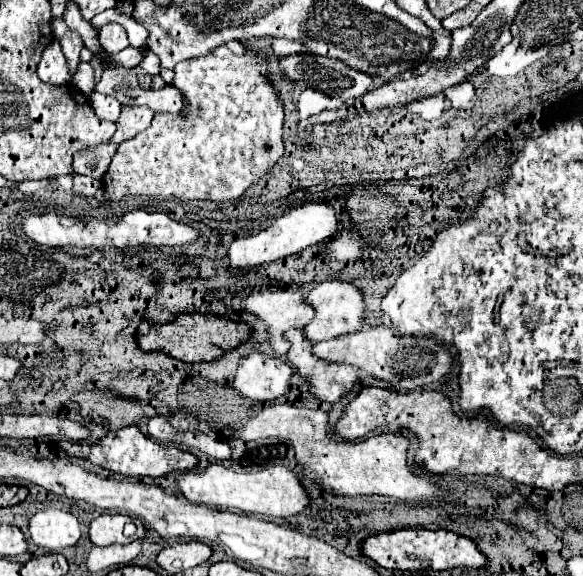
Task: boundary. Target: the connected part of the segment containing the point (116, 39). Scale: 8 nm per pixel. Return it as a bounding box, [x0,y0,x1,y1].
[100,22,128,54]

